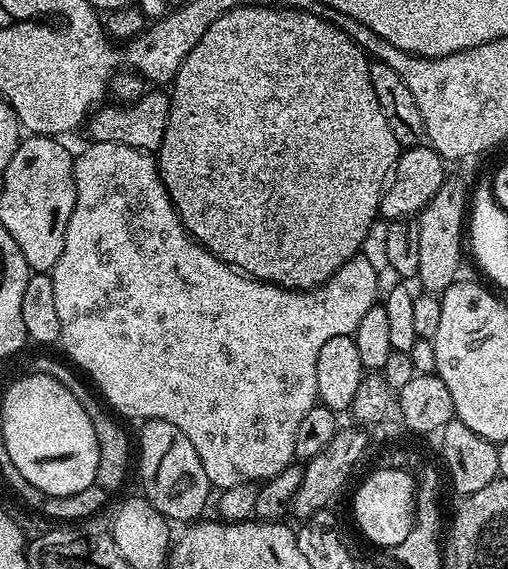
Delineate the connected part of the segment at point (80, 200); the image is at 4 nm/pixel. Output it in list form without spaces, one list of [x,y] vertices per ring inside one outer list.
[[[91,142],[77,154],[73,216],[69,216],[69,228],[65,228],[65,248],[61,252],[61,260],[57,260],[49,273],[53,280],[57,320],[61,320],[61,347],[68,354],[66,357],[90,379],[102,401],[116,415],[124,414],[127,418],[139,418],[138,420],[169,420],[169,424],[181,428],[181,432],[185,432],[189,439],[189,444],[197,448],[197,456],[201,456],[201,468],[205,468],[205,476],[209,476],[212,487],[219,490],[244,486],[246,482],[262,484],[268,478],[280,474],[286,466],[292,465],[295,458],[293,432],[297,432],[297,424],[301,424],[305,412],[309,412],[309,408],[317,404],[319,397],[317,356],[321,353],[322,346],[328,340],[333,340],[333,336],[354,335],[357,324],[361,324],[361,316],[365,316],[365,312],[376,306],[381,298],[380,271],[375,270],[362,256],[350,258],[345,265],[337,268],[328,282],[314,286],[311,290],[287,290],[284,286],[248,278],[240,270],[213,256],[188,234],[161,180],[156,159],[148,151],[116,142]]]

